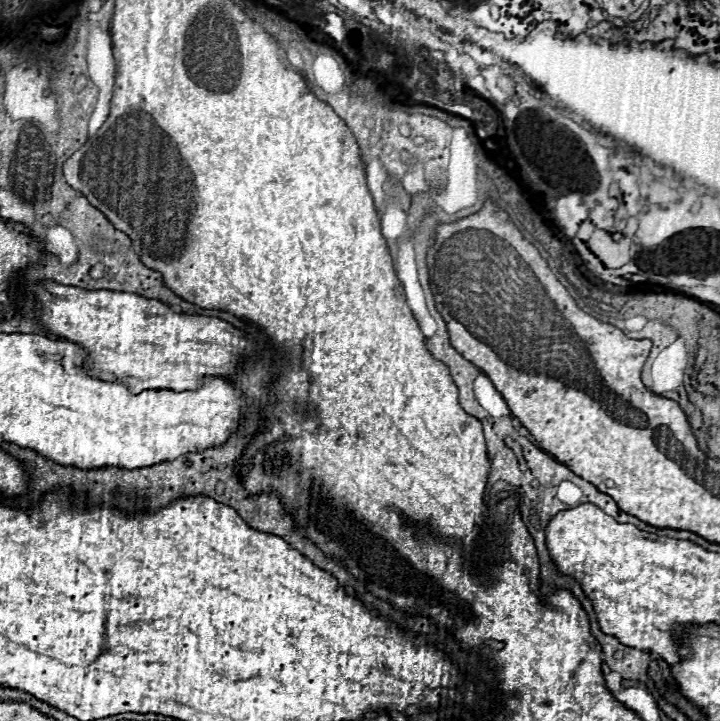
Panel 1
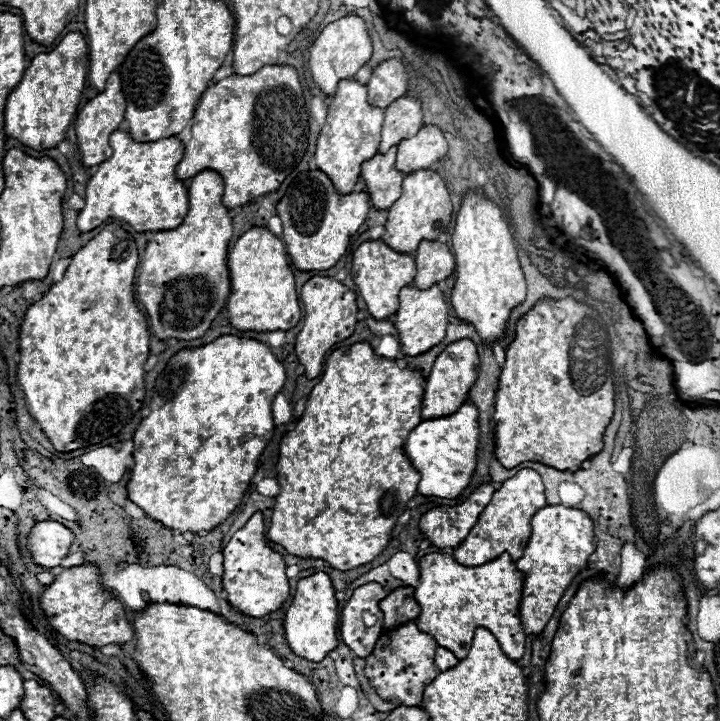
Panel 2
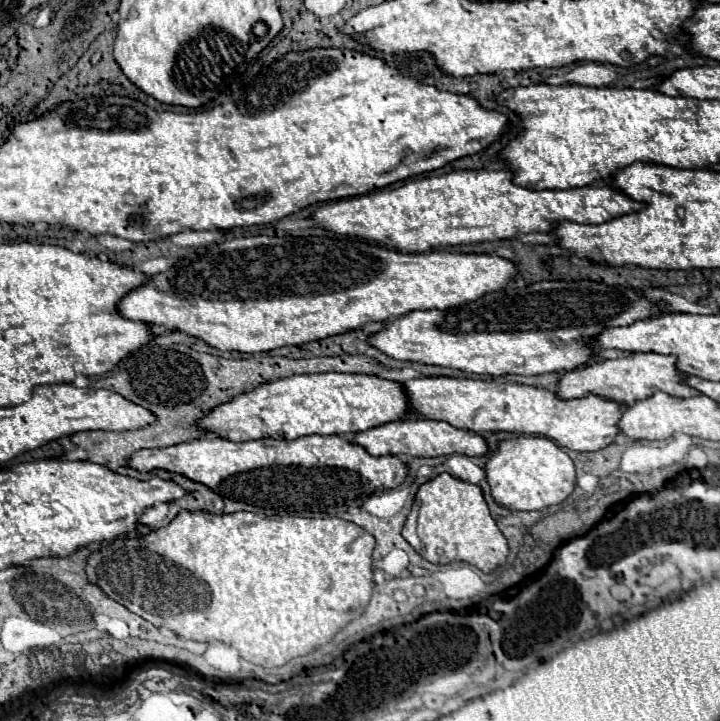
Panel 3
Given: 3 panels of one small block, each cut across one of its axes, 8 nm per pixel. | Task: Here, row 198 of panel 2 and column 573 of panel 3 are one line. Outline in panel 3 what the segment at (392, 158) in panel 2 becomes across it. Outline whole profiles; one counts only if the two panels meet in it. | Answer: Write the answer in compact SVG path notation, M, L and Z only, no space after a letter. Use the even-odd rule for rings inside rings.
M646 352L646 354L632 354L628 358L616 358L616 360L600 360L586 364L582 368L570 370L560 376L560 388L558 396L564 400L570 398L582 398L588 394L598 394L616 402L626 402L634 404L636 400L646 400L656 392L666 392L676 398L690 398L698 396L700 392L696 388L690 388L684 380L686 374L682 374L676 368L676 356L664 356L656 352Z

